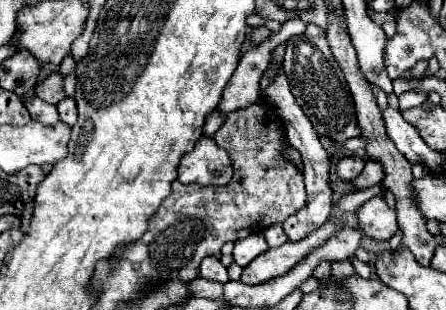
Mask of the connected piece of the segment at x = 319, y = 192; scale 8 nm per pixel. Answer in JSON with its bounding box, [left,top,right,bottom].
[265,69,333,241]

